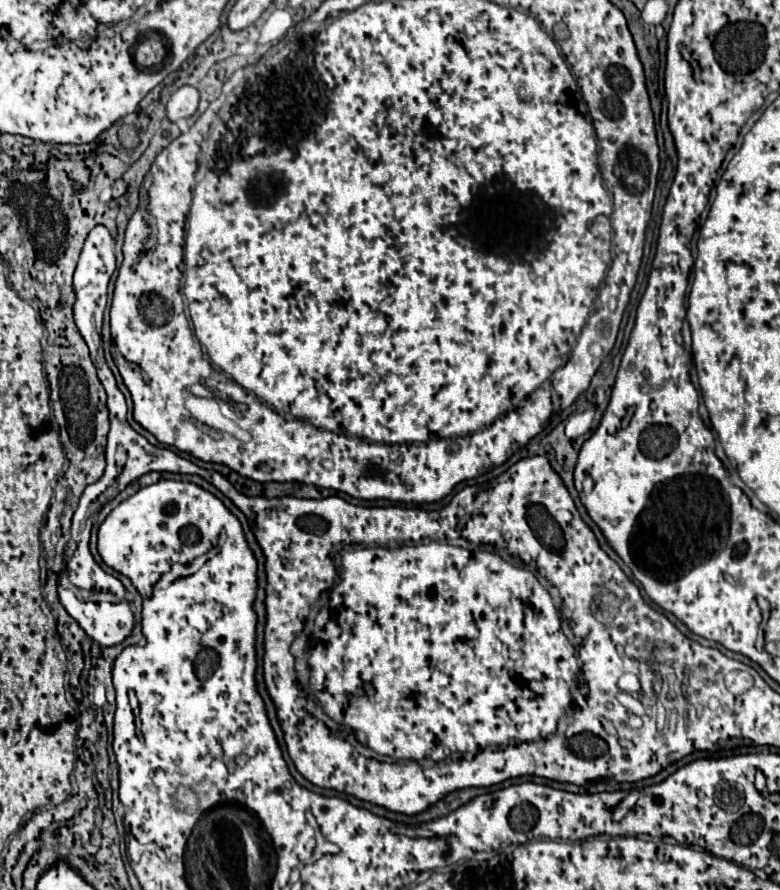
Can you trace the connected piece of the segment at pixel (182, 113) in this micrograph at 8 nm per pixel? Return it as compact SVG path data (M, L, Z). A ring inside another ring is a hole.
M180 87L168 101L166 113L172 123L180 119L190 119L198 109L198 91L194 87Z

